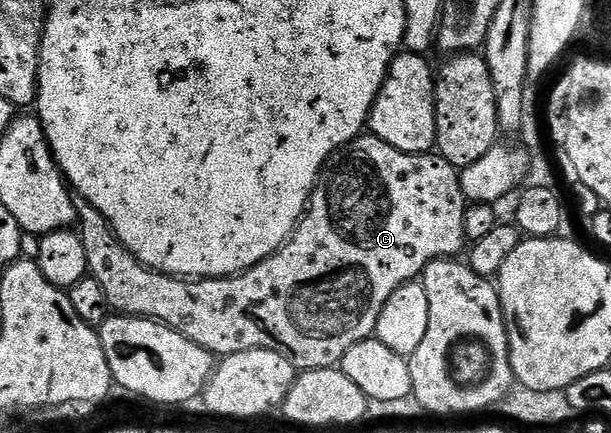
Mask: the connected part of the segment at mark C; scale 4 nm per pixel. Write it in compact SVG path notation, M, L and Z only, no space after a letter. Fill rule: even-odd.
M362 136L356 138L354 142L348 142L329 158L325 163L325 169L317 177L317 187L313 189L309 204L305 207L305 215L301 217L296 230L293 231L293 235L284 246L280 246L271 256L267 256L262 262L252 266L250 270L228 278L190 280L175 278L171 274L160 274L157 270L152 270L150 266L141 263L122 242L117 240L113 231L110 230L103 212L99 212L99 208L87 204L87 200L78 196L74 197L73 203L79 215L79 233L83 240L83 248L87 252L88 277L99 280L103 293L107 295L110 311L126 318L151 318L155 322L162 322L163 325L170 326L175 332L179 332L187 340L199 344L199 348L203 348L214 356L247 352L255 348L280 352L283 356L287 356L287 360L291 360L291 364L298 372L334 369L343 360L347 348L355 348L355 344L359 344L364 338L374 337L379 312L383 312L383 304L387 304L387 300L391 300L391 292L395 292L395 288L420 279L421 275L425 273L427 264L434 262L437 258L457 258L460 250L462 249L462 253L467 246L463 228L463 216L467 203L461 187L461 175L458 167L452 166L448 160L436 152L427 154L399 152L399 148L391 148L391 144L372 136Z

